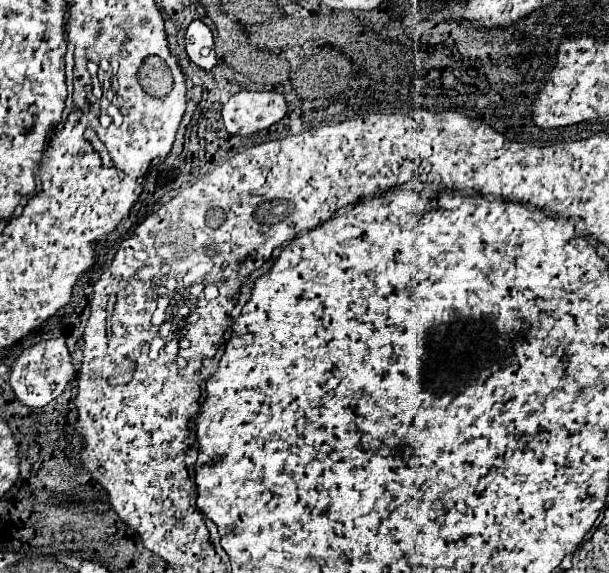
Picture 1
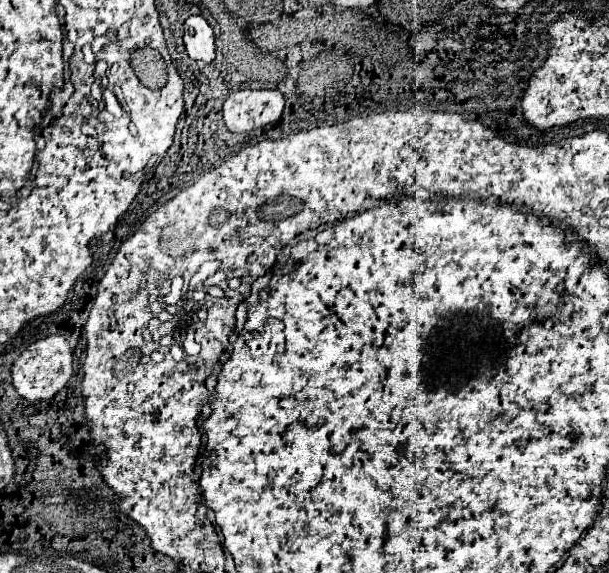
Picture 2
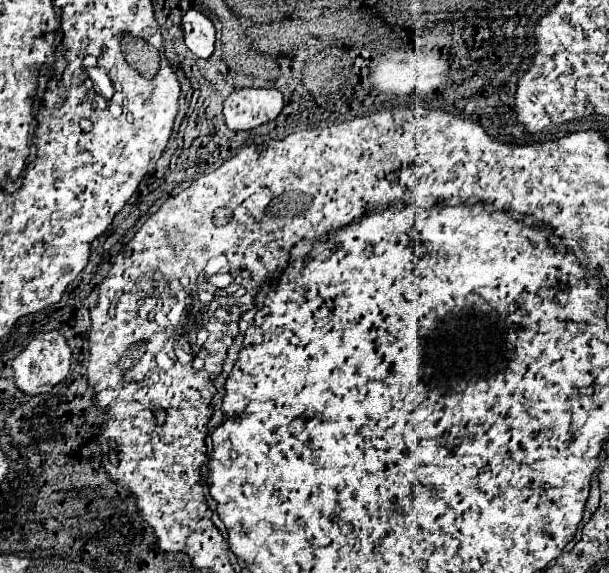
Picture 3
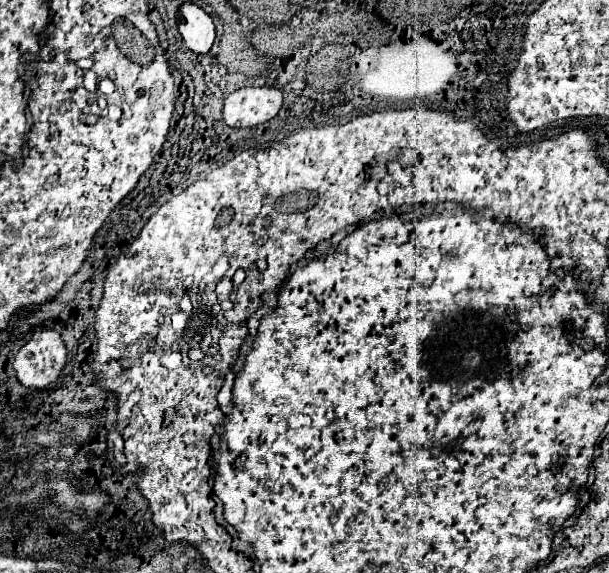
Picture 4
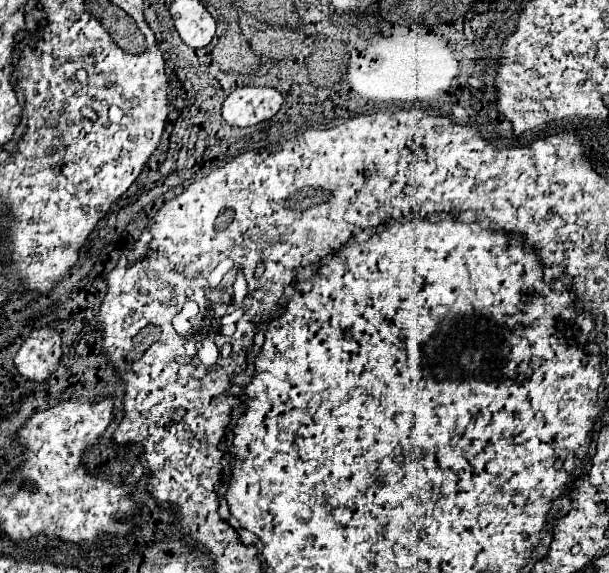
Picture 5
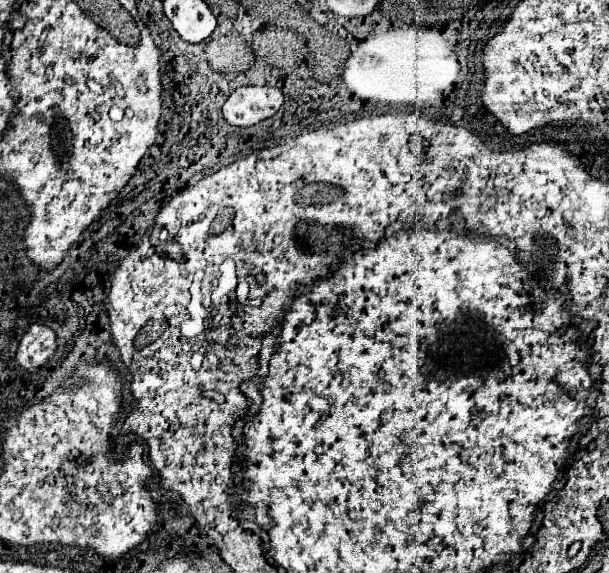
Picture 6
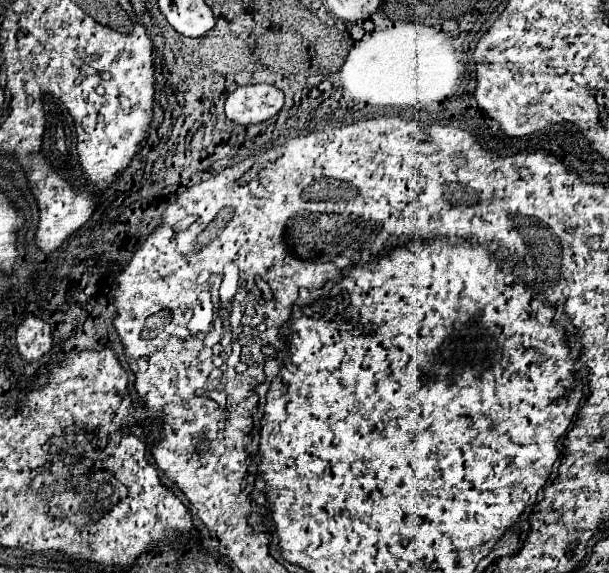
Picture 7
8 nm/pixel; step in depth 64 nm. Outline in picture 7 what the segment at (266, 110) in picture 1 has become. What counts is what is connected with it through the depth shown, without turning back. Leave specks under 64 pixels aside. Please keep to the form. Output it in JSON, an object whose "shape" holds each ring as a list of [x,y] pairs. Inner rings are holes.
{"shape":[[[254,84],[236,88],[226,100],[226,118],[250,126],[270,120],[282,110],[284,92],[270,84]]]}

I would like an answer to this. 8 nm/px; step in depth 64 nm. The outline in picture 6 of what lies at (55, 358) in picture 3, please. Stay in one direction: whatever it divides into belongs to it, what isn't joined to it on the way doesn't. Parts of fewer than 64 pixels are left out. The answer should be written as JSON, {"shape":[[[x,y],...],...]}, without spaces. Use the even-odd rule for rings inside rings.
{"shape":[[[32,324],[18,346],[16,362],[26,372],[38,372],[56,354],[56,348],[58,342],[54,330],[50,330],[48,326]]]}

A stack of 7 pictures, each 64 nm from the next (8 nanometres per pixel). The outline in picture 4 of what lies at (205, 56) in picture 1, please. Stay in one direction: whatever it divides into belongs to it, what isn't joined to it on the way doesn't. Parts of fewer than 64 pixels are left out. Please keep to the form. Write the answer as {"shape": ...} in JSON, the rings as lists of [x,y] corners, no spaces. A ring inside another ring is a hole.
{"shape":[[[182,4],[178,16],[178,28],[184,44],[196,54],[208,54],[216,36],[212,18],[196,4]]]}

